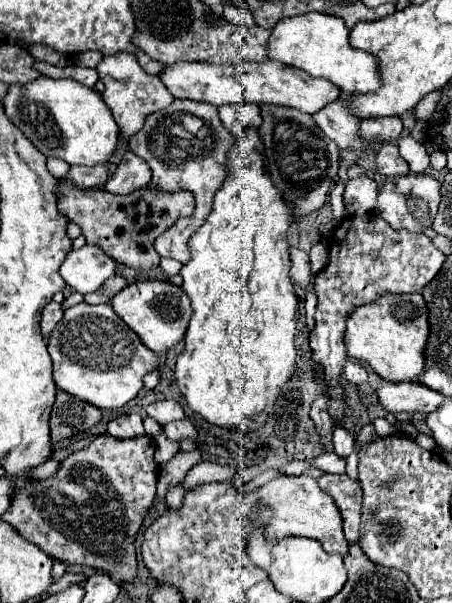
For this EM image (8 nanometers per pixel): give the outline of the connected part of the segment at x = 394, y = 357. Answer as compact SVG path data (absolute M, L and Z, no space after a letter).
M420 293L384 295L372 305L352 311L344 343L352 359L368 363L380 377L400 383L414 381L426 371L426 345L430 339L428 307Z

